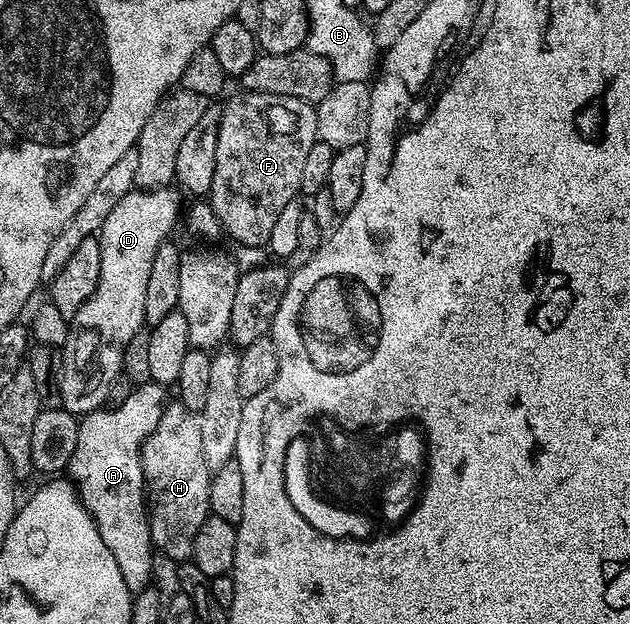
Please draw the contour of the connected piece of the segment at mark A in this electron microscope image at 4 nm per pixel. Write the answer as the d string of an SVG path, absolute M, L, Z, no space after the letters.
M139 384L120 406L114 409L103 406L96 412L85 413L78 422L76 450L68 469L69 479L76 485L78 497L96 522L100 538L104 538L104 546L112 550L112 558L116 558L116 566L120 566L120 574L124 574L124 582L132 594L143 592L152 584L150 575L154 572L156 549L150 537L146 479L142 473L142 441L152 434L152 430L156 430L156 422L160 422L162 411L168 403L166 392L167 389L161 384Z

